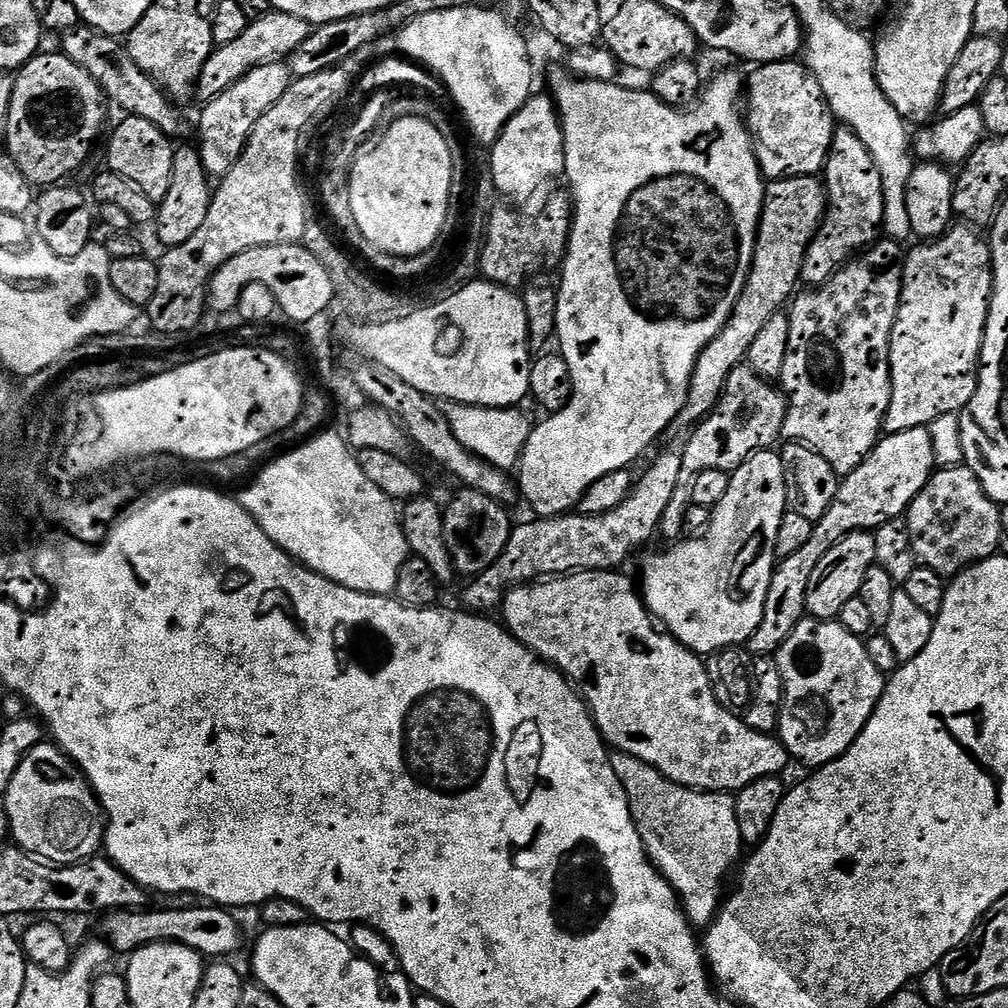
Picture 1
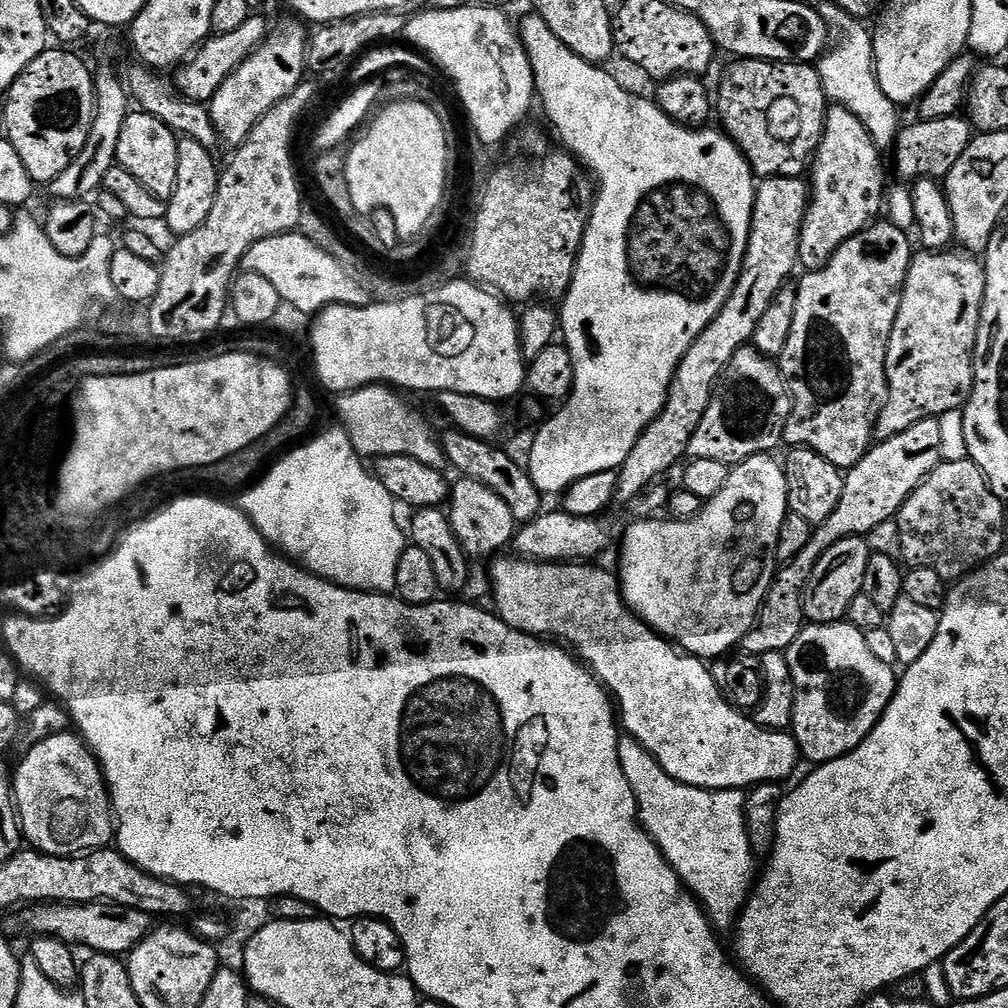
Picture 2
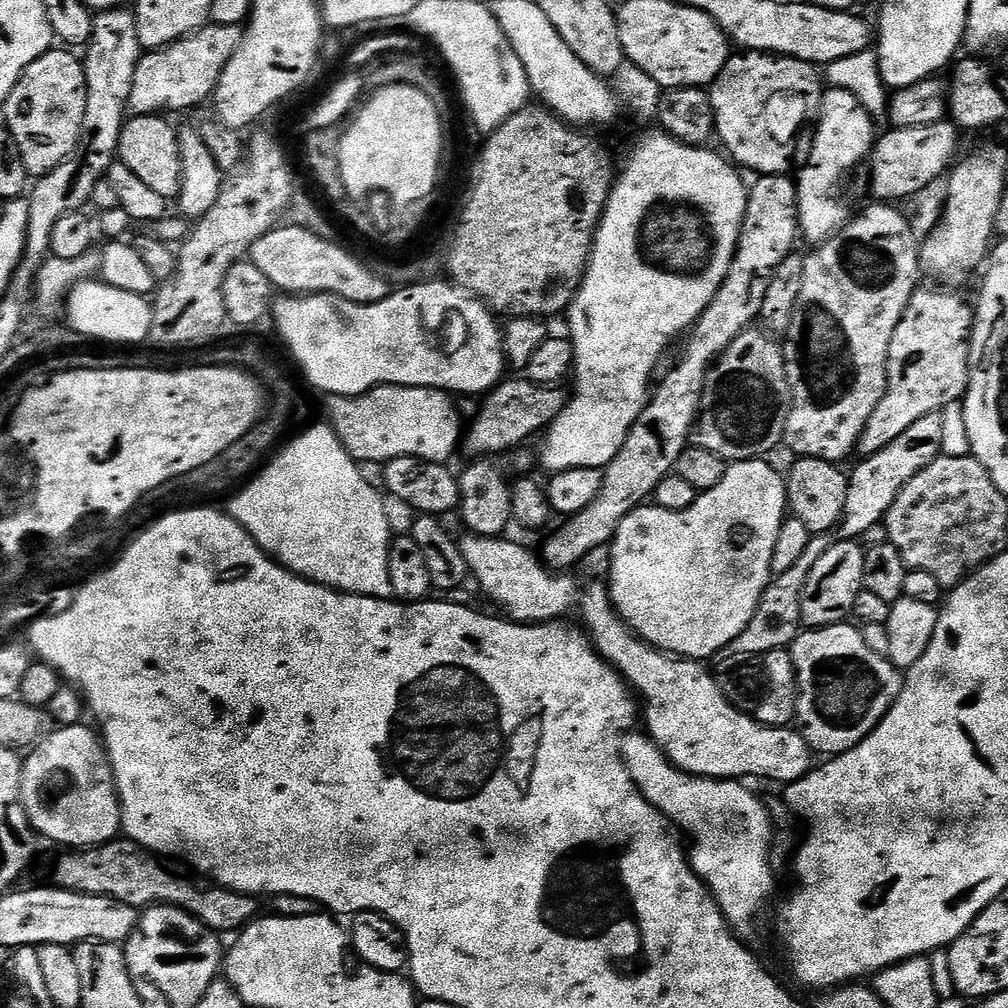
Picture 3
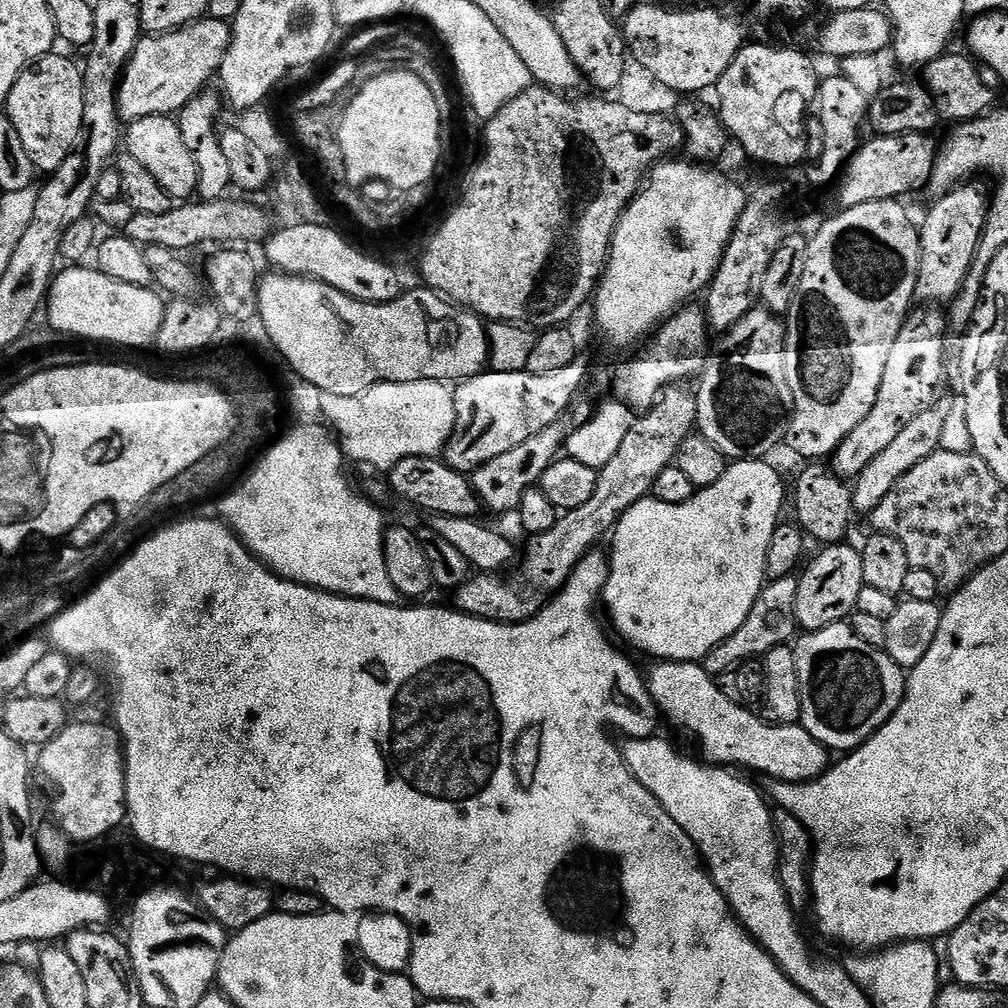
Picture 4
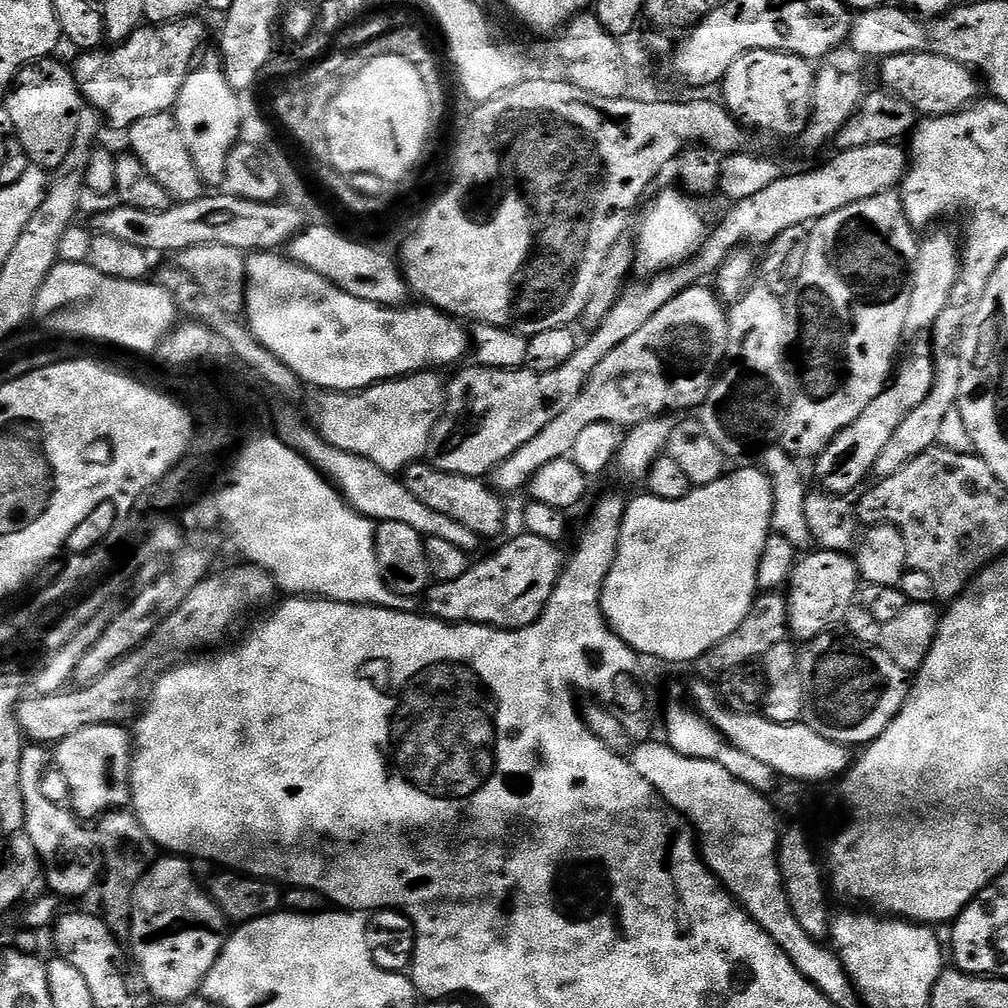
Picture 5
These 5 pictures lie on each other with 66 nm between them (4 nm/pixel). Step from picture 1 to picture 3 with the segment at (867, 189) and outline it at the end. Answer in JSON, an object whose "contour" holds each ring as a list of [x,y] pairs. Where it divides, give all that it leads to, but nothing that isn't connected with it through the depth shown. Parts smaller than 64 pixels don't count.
{"contour":[[[829,87],[820,97],[816,141],[808,156],[808,165],[801,170],[800,176],[795,177],[798,232],[812,246],[825,244],[835,232],[845,228],[854,215],[847,198],[840,195],[844,192],[844,183],[855,174],[856,167],[872,155],[872,145],[878,139],[876,124],[872,120],[875,120],[873,113],[868,112],[850,90]]]}

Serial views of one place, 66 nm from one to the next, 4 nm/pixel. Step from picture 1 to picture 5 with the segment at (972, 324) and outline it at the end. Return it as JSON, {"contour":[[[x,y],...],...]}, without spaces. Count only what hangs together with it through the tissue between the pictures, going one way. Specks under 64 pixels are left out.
{"contour":[[[927,343],[914,345],[912,353],[902,364],[903,360],[882,394],[878,394],[878,398],[874,398],[874,402],[870,402],[870,406],[866,406],[866,410],[862,410],[862,414],[858,414],[858,418],[854,418],[854,422],[850,422],[850,426],[838,433],[828,443],[826,450],[815,457],[816,476],[820,479],[819,487],[823,491],[833,492],[836,496],[848,496],[868,475],[871,477],[882,450],[886,450],[890,438],[894,438],[894,430],[898,430],[906,414],[922,406],[926,394],[930,394],[934,382],[931,347]]]}

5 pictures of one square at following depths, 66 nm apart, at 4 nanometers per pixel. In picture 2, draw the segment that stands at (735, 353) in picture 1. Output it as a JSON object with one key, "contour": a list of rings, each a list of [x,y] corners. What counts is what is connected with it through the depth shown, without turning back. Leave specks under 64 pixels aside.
{"contour":[[[769,176],[757,183],[750,238],[738,282],[726,306],[722,306],[718,318],[714,318],[714,322],[706,326],[706,330],[692,343],[690,350],[682,358],[672,384],[668,387],[668,400],[664,403],[664,408],[658,414],[658,418],[654,418],[654,422],[646,426],[638,442],[634,442],[634,450],[630,450],[626,462],[620,465],[618,469],[620,481],[616,487],[616,500],[619,503],[622,502],[625,506],[631,505],[648,487],[664,478],[660,476],[666,475],[676,463],[679,465],[685,459],[690,438],[694,430],[698,430],[702,422],[702,414],[706,414],[706,408],[710,406],[712,391],[716,388],[716,382],[720,379],[721,373],[724,372],[734,354],[751,341],[754,330],[758,330],[758,324],[762,322],[762,314],[770,310],[770,302],[774,302],[777,294],[791,281],[788,279],[791,278],[792,271],[797,271],[800,262],[800,231],[804,226],[804,215],[808,209],[809,199],[809,185],[798,176]]]}

